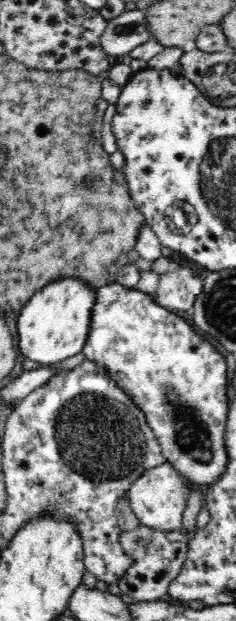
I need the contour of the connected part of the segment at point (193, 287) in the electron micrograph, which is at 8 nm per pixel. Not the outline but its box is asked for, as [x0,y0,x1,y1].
[155,268,204,311]

